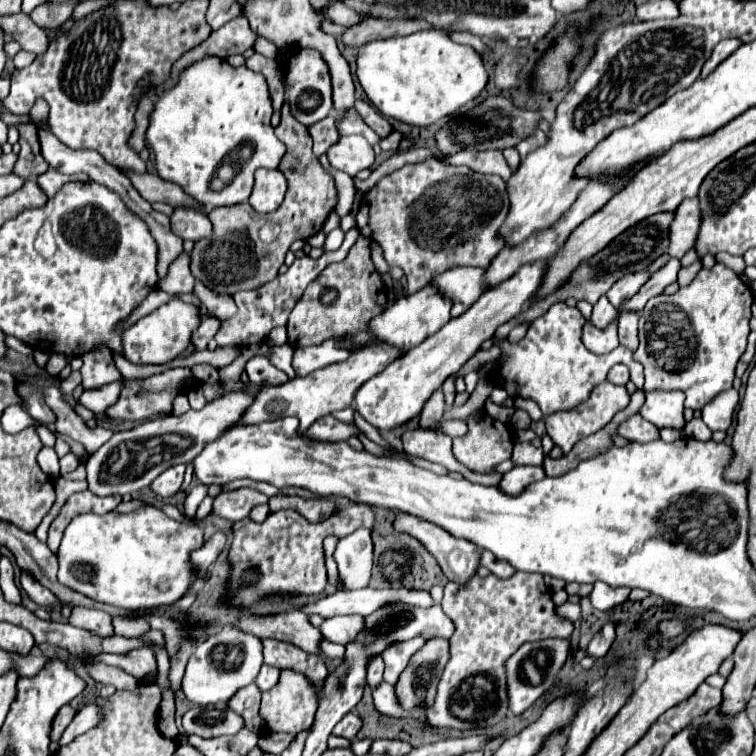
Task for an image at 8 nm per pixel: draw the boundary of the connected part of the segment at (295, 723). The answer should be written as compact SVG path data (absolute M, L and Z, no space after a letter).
M282 670L278 684L262 694L262 704L260 704L260 716L270 732L288 732L288 734L298 734L306 728L312 726L316 714L316 694L314 688L308 684L308 680L292 670Z

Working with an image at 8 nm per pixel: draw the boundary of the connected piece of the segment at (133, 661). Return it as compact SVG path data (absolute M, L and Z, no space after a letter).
M138 648L126 654L98 654L94 662L104 662L108 666L122 668L126 674L132 674L138 680L144 680L158 670L156 656L150 648Z

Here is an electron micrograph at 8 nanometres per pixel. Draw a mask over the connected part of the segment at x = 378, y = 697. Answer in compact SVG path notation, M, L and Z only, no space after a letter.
M378 684L372 692L374 696L374 706L382 712L382 714L388 714L388 716L400 716L400 718L406 718L406 712L400 708L398 700L396 700L396 694L394 694L394 686L392 684Z

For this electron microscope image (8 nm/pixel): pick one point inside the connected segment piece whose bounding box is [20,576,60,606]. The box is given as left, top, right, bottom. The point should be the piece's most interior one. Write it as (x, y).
(42, 596)

